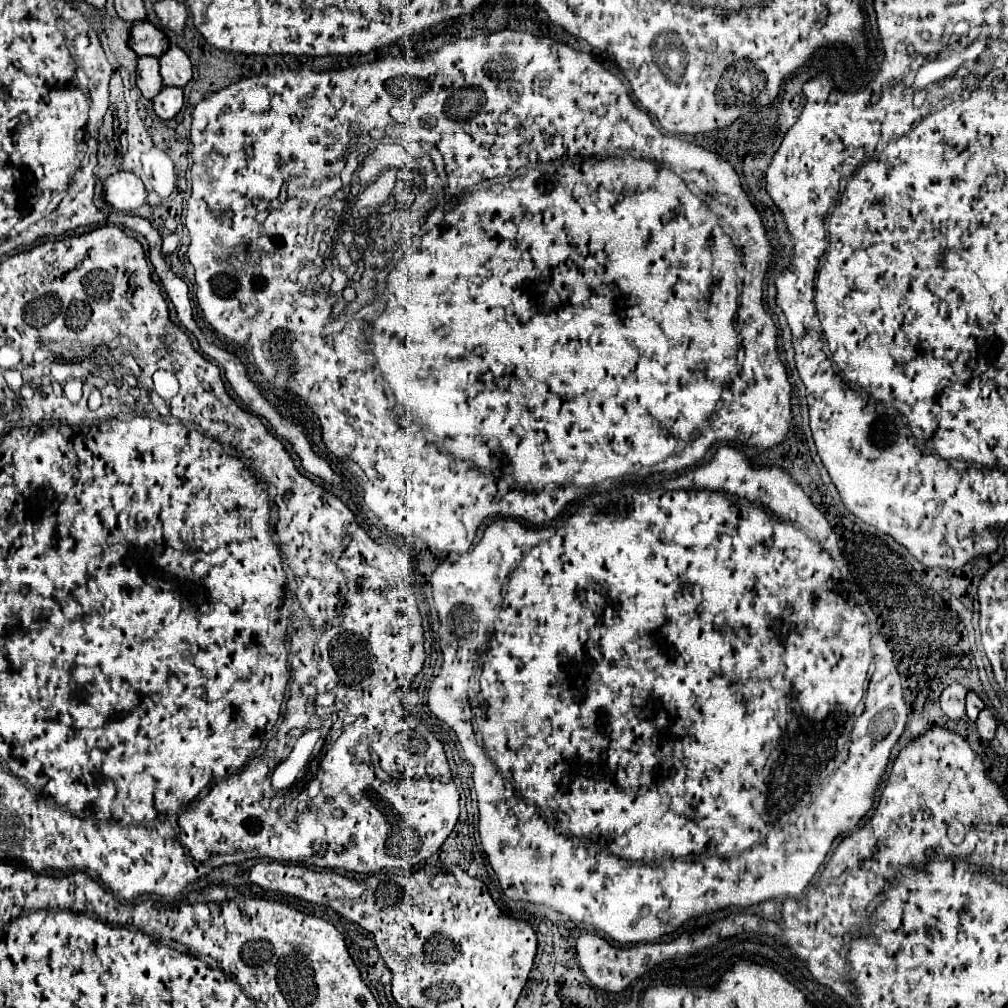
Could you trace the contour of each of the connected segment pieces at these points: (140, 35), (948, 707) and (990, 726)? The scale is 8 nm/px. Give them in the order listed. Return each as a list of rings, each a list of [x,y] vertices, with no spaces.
[[[141,20],[141,24],[131,24],[129,46],[137,52],[137,56],[157,56],[159,58],[169,48],[169,40],[149,20]]]
[[[951,684],[949,688],[945,688],[941,692],[941,698],[939,698],[941,710],[951,720],[959,720],[965,714],[965,694],[967,694],[967,690],[961,684]]]
[[[983,708],[981,712],[979,712],[979,716],[977,716],[977,730],[979,730],[979,736],[983,738],[983,740],[991,740],[993,736],[995,736],[995,730],[997,730],[997,720],[993,718],[993,714],[991,714],[991,710],[989,708]]]

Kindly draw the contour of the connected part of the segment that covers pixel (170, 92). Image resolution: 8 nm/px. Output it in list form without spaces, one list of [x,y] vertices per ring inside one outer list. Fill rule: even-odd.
[[[161,88],[161,92],[151,102],[159,118],[171,120],[183,106],[183,90],[181,88]]]

